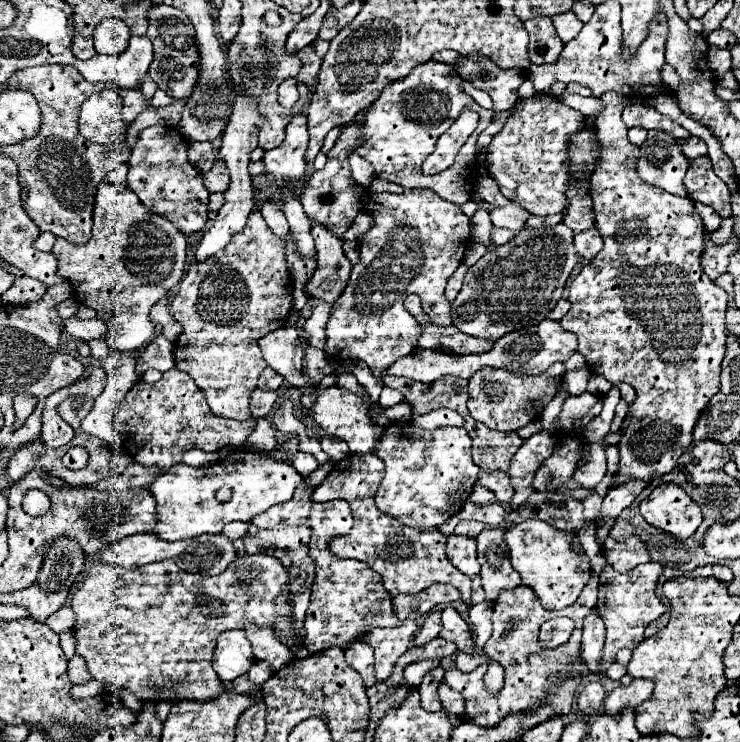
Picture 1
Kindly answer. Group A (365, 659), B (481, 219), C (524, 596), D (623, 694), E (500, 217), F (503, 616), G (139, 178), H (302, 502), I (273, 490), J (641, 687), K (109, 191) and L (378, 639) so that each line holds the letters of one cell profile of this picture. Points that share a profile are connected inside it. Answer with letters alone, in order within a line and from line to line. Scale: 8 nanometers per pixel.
A
B
C F
D J
E
G
H
I
K
L

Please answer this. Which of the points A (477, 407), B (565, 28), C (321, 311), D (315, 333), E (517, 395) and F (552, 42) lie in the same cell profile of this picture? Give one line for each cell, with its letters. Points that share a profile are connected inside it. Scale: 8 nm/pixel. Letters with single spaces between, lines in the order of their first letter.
A E
B
C D
F

